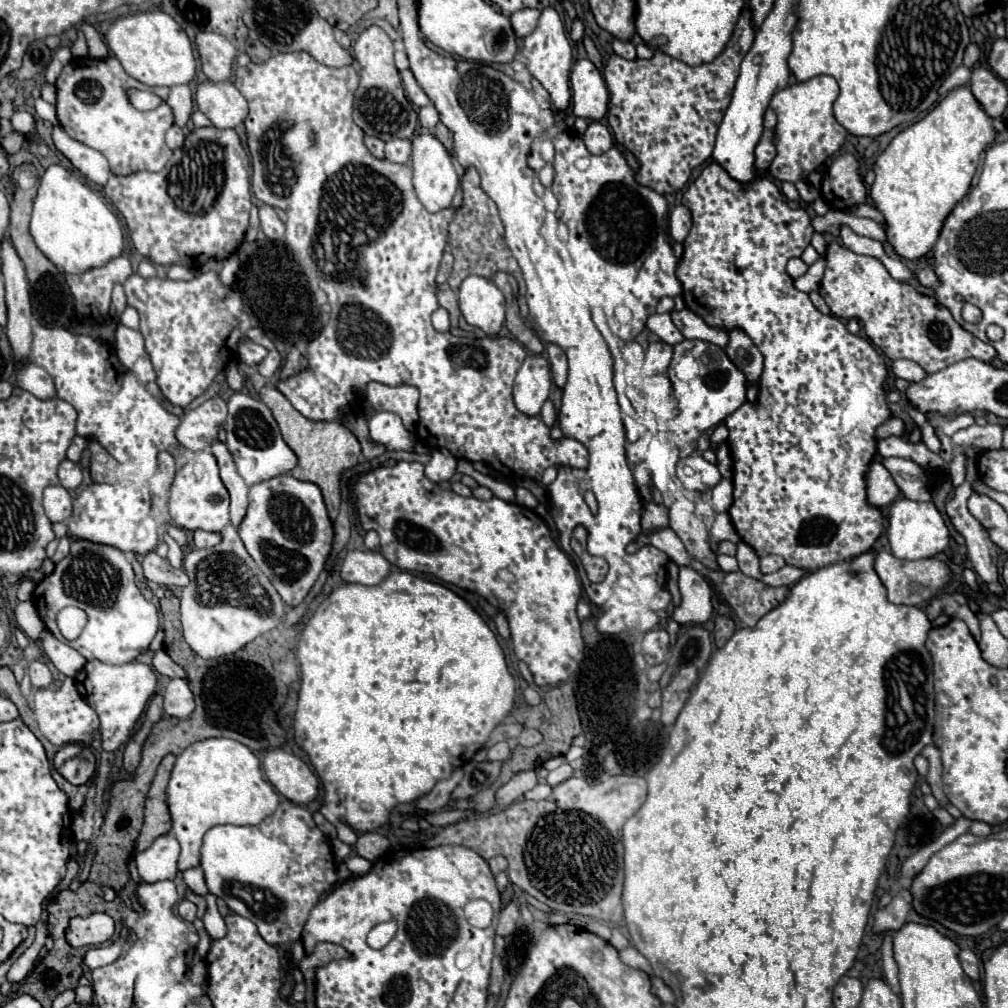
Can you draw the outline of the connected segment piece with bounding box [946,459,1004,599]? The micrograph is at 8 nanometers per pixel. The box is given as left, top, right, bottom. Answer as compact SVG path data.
M968 459L968 461L966 461L966 481L954 491L954 499L950 499L950 501L946 503L946 515L948 515L950 523L954 525L954 529L956 529L956 531L964 537L964 541L966 541L968 557L970 557L970 561L972 561L974 573L984 581L986 589L988 589L994 597L1002 599L1002 597L1004 597L1004 587L1002 587L1002 583L1000 583L1000 573L998 573L998 567L996 567L996 545L990 541L988 533L982 529L982 525L980 525L980 523L970 515L970 511L966 509L966 501L968 501L968 497L972 495L972 483L974 483L976 479L978 479L976 463L974 463L974 459Z

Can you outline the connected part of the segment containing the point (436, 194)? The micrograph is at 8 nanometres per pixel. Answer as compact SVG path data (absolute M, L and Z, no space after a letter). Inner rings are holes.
M418 135L412 139L412 169L414 169L414 189L420 203L430 211L436 213L452 205L454 193L458 189L458 173L454 169L450 153L434 135Z

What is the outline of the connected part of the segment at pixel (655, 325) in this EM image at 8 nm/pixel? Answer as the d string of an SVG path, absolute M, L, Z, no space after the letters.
M662 313L662 315L650 315L648 317L648 323L646 323L646 327L650 329L650 331L654 331L664 343L670 343L670 345L676 345L676 343L680 343L684 337L682 337L682 333L676 329L676 325L672 323L672 317L670 317L670 313Z

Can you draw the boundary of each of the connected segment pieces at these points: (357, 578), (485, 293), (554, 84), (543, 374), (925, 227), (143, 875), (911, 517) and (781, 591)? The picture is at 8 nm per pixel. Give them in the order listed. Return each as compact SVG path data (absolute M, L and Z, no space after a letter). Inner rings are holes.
M348 551L342 567L340 579L344 583L358 583L358 585L378 585L390 571L390 563L382 557L380 551Z
M470 275L462 281L460 291L460 311L464 319L484 331L484 335L498 335L504 325L504 295L500 289L484 279Z
M554 7L544 9L536 29L528 37L524 37L522 55L528 59L530 75L538 79L540 85L550 93L554 107L566 109L570 101L570 68L573 65L573 47L567 37L567 32L564 31L560 15L554 11Z
M528 355L514 381L514 403L528 417L540 415L552 387L550 365L540 355Z
M968 87L954 89L922 121L898 133L876 157L876 181L870 187L874 207L884 215L884 231L892 249L906 261L932 251L942 223L966 195L976 173L980 153L994 141L992 119L980 109Z
M172 833L158 837L146 851L136 855L140 883L174 879L178 873L178 855L180 845Z
M898 497L888 509L888 529L886 537L892 549L892 555L898 559L926 559L946 549L950 535L948 527L934 507L932 501L912 501L906 497Z
M740 571L726 573L720 591L746 627L756 625L764 613L770 613L788 597L788 587L770 587Z

